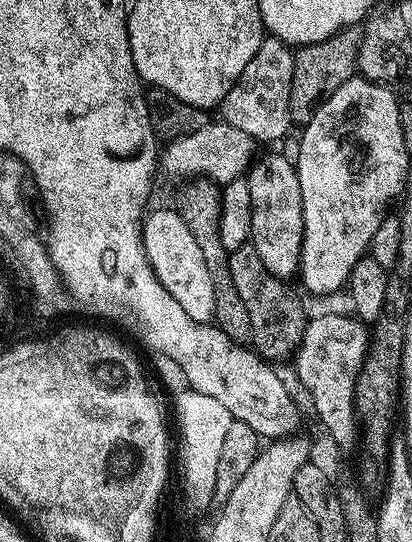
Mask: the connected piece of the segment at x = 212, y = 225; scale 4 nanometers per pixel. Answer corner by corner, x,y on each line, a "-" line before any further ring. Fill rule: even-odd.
202,180
189,186
192,187
181,192
180,199
174,202
174,206
180,211
182,220
186,220
186,228
190,228
190,232
198,240
198,248
202,248
202,256
206,260
206,268
210,268
210,280
214,284
215,325
219,326
222,332
226,332
226,336
230,336
232,342
251,343
250,316
246,316
246,304
242,304
242,296
238,296
238,288
234,288
232,283
228,267
229,251
222,248
222,240
218,232
221,191
208,180

